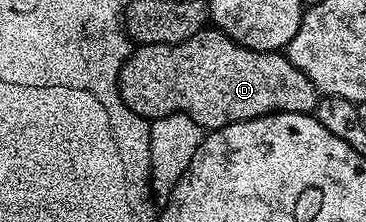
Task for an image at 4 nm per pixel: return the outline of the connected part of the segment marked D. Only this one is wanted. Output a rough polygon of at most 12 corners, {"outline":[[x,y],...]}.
{"outline":[[218,29],[145,43],[119,74],[142,119],[215,131],[318,89],[278,51]]}

